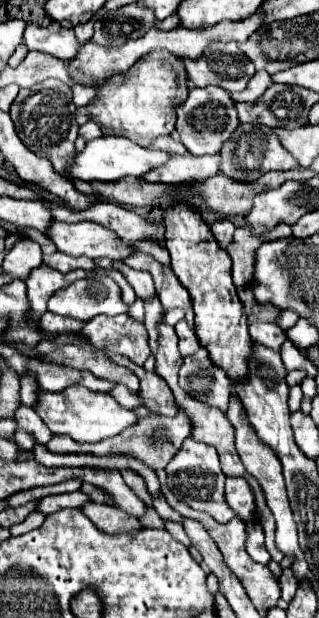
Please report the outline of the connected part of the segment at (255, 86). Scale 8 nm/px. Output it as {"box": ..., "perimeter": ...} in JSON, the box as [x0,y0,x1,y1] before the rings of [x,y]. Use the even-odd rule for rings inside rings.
{"box":[230,70,272,102],"perimeter":[[[262,70],[262,72],[256,72],[254,78],[250,78],[246,90],[242,90],[242,92],[232,92],[230,98],[232,98],[234,102],[250,102],[250,100],[256,100],[258,96],[264,94],[264,90],[266,90],[270,84],[272,84],[272,78],[270,78],[268,72],[264,72],[264,70]]]}

